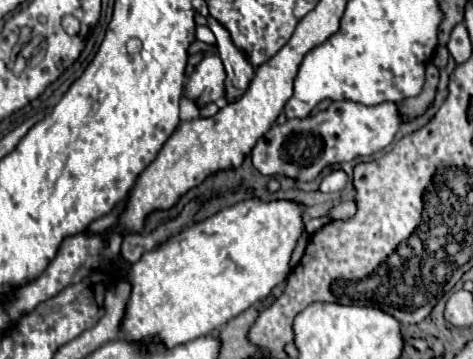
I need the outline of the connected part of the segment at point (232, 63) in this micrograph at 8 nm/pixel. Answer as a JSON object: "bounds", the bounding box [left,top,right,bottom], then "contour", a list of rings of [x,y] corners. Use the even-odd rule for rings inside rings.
{"bounds":[208,18,254,104],"contour":[[[208,18],[208,28],[216,36],[218,56],[222,60],[224,72],[226,72],[224,98],[230,104],[238,102],[250,86],[250,80],[254,76],[254,68],[248,64],[248,60],[244,60],[244,54],[232,44],[232,40],[228,40],[228,32],[224,32],[224,28],[220,28],[220,24],[216,24],[216,20]]]}

